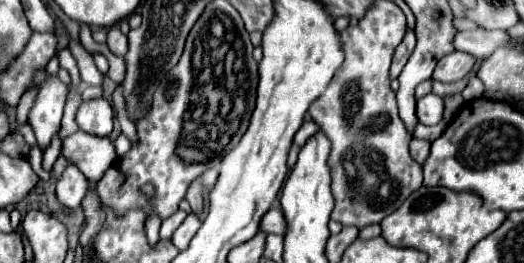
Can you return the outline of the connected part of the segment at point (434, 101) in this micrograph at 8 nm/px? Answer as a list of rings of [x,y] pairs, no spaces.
[[[428,93],[422,99],[418,99],[416,115],[418,115],[422,125],[436,125],[442,119],[442,111],[444,111],[444,99],[442,97]]]

